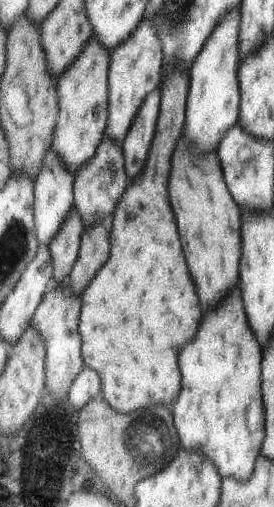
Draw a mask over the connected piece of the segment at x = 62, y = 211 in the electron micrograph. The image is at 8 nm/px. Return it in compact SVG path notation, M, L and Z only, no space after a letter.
M51 146L44 162L41 164L40 172L34 178L35 180L35 220L37 242L39 246L45 244L49 246L59 228L63 226L67 214L75 205L75 176L67 168L64 157Z

